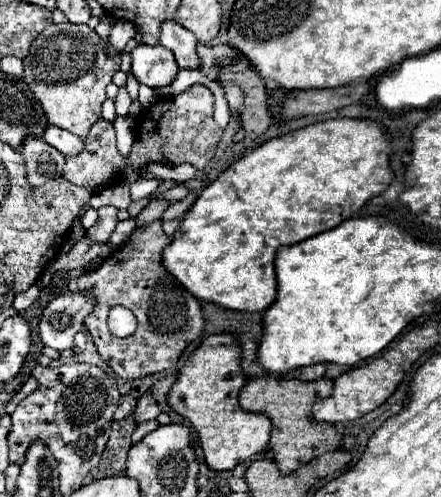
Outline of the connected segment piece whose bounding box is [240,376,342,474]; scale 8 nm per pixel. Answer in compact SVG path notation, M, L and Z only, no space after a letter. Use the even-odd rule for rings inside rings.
M260 376L246 382L240 392L240 406L248 412L264 412L270 414L272 420L272 440L270 452L282 474L290 474L300 466L308 464L312 458L322 456L324 452L332 452L340 448L342 434L338 434L334 424L316 422L312 418L312 404L316 398L324 398L332 394L334 382L330 378L318 378L312 382L302 382L294 376Z

